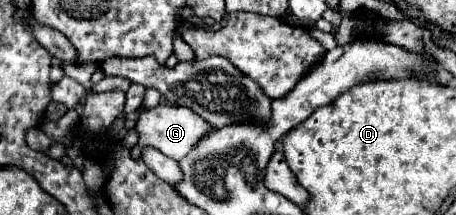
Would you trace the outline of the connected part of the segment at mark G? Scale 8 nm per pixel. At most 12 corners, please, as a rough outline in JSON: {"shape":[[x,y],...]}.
{"shape":[[185,106],[143,108],[135,128],[145,146],[183,160],[213,130]]}

